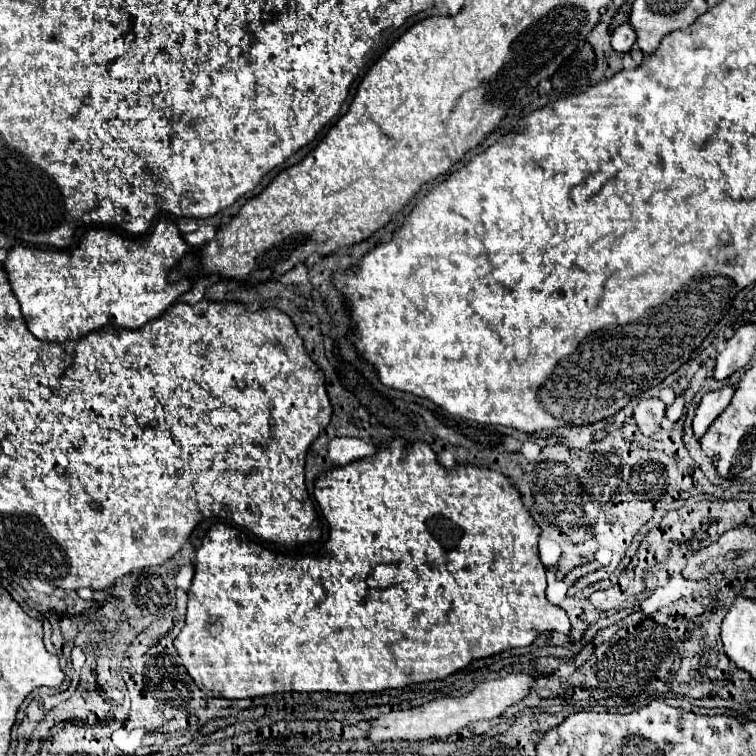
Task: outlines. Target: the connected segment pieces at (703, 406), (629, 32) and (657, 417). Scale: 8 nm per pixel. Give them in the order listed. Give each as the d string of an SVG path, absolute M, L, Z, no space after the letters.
M724 384L722 388L716 388L716 390L710 390L704 394L704 398L696 410L694 422L692 422L696 438L702 438L706 428L726 410L726 406L734 398L734 390L736 390L734 384Z
M620 24L612 34L612 48L616 52L630 52L634 42L636 42L636 34L630 24Z
M640 400L638 406L634 408L634 418L638 428L642 430L642 434L652 436L654 432L658 432L662 426L660 422L666 416L666 404L662 400Z

